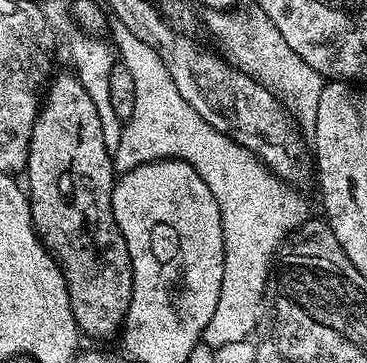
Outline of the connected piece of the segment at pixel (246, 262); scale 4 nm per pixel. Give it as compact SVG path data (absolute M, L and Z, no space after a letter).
M119 18L110 19L110 34L110 41L119 49L118 61L123 62L125 68L129 68L133 85L137 88L137 104L133 108L133 116L122 123L121 142L113 155L116 171L126 172L144 166L146 162L178 160L190 162L191 167L205 180L205 184L209 184L209 192L213 192L219 205L223 225L223 279L221 296L217 308L213 308L213 316L223 320L223 346L227 344L227 332L231 332L234 342L248 341L261 322L259 313L265 302L267 279L273 259L279 247L288 241L289 236L294 235L295 227L308 221L307 202L295 191L298 189L272 174L270 168L257 155L201 120L201 116L197 116L197 112L193 112L193 108L185 104L181 92L177 92L177 84L173 82L173 76L169 76L161 56L149 44L137 40L137 36L133 36L133 32L129 32L129 28L125 28Z

